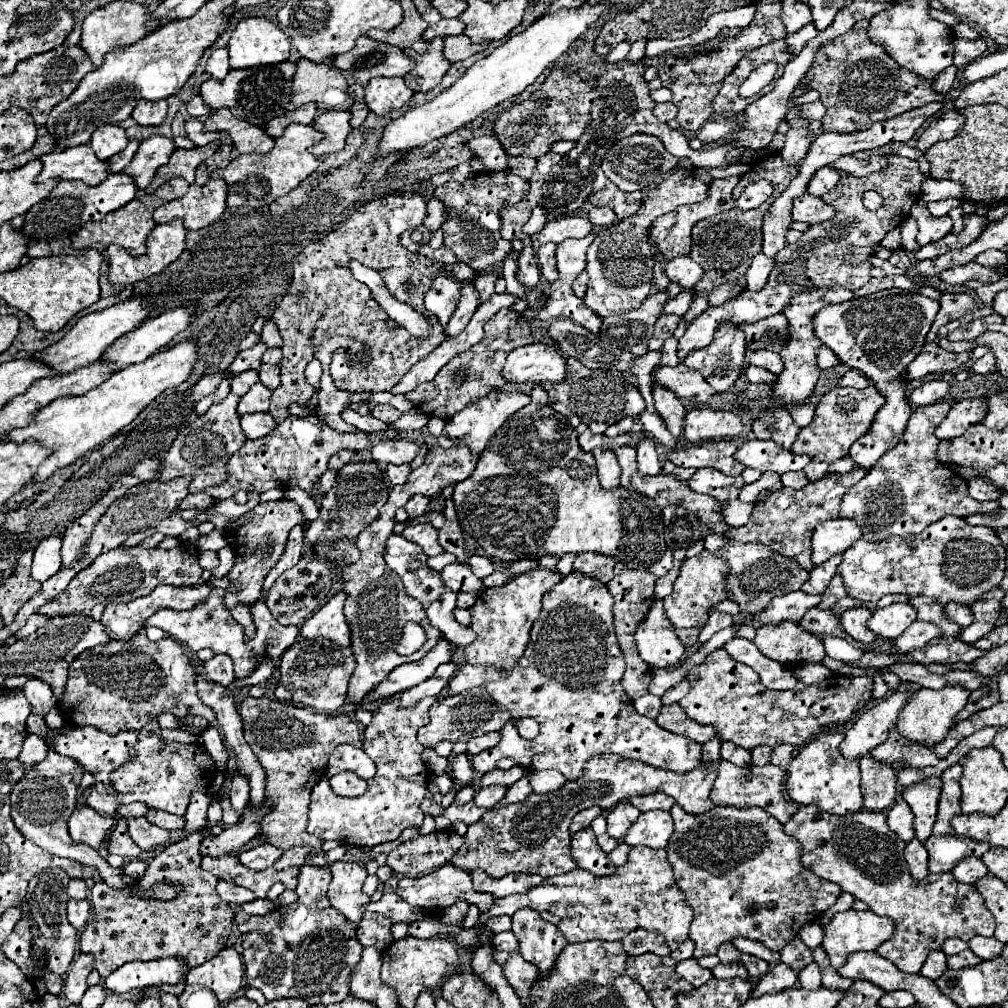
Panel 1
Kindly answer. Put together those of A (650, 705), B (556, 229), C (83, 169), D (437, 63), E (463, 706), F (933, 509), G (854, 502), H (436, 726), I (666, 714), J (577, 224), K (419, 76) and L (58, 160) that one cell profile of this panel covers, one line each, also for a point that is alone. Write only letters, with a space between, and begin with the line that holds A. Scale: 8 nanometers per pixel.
A
B J
C L
D K
E H
F G
I

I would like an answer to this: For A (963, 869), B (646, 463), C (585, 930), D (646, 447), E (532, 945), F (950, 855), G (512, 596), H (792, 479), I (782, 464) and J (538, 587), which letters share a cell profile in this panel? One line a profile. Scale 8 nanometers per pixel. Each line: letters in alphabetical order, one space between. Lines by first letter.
A
B D
C
E
F
G J
H
I

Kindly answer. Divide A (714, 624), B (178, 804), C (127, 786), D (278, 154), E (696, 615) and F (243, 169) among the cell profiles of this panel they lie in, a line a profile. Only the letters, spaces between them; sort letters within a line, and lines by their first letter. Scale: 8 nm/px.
A
B C
D F
E

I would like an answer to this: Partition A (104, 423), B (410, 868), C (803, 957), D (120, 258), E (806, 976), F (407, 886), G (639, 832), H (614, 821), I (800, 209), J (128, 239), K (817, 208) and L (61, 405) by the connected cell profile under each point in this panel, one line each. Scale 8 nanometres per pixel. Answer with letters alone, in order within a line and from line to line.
A L
B
C
D
E
F
G
H
I K
J

